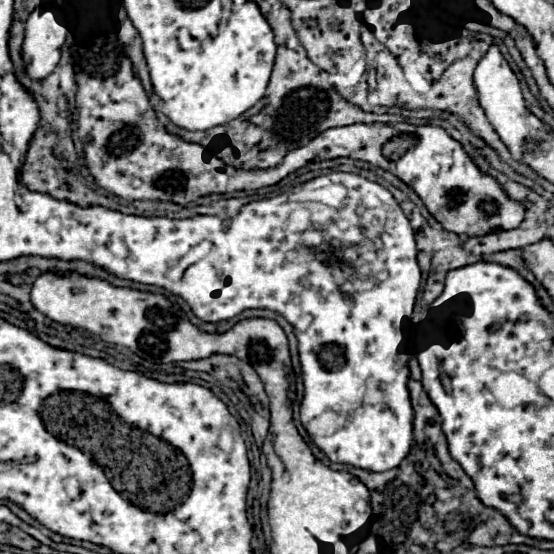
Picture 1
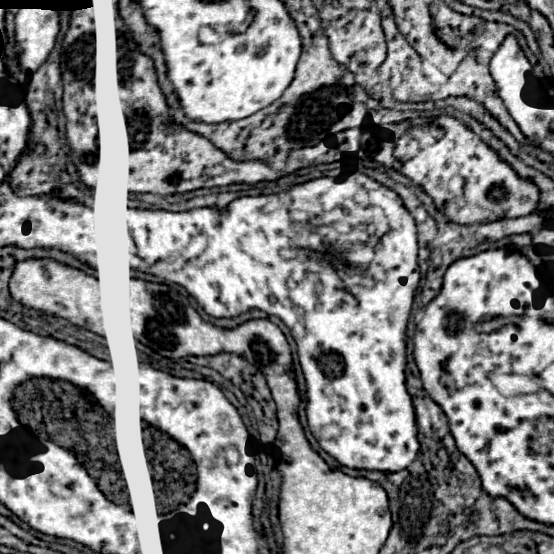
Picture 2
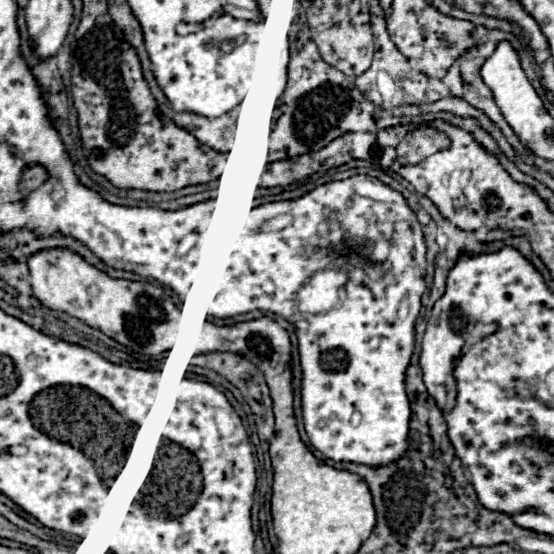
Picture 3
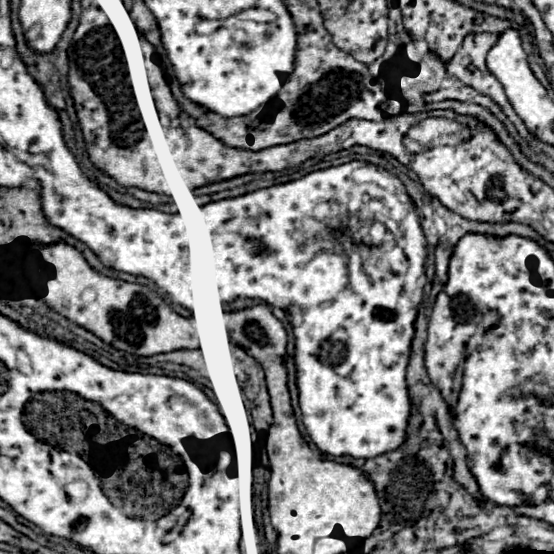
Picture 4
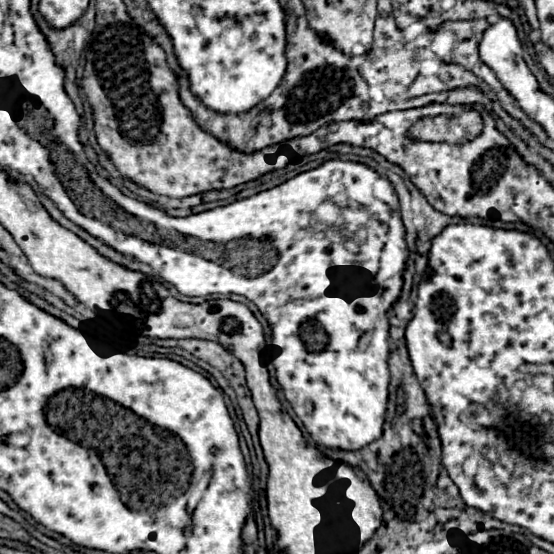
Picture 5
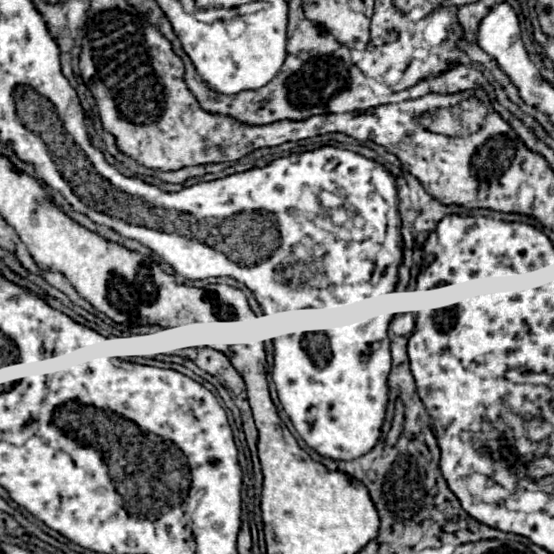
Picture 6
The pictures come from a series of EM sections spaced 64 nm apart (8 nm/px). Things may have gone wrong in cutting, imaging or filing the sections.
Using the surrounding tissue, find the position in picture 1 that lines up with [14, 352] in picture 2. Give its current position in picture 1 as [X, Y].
[41, 364]

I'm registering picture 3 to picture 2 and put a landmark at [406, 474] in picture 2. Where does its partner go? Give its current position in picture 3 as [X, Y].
[396, 474]

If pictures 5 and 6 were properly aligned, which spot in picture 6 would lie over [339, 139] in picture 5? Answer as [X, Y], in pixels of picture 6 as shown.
[335, 130]

